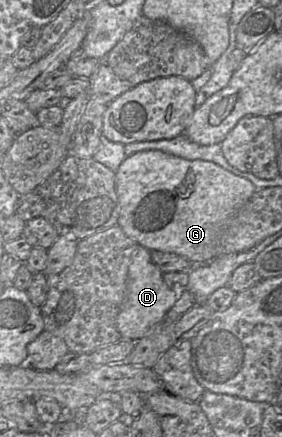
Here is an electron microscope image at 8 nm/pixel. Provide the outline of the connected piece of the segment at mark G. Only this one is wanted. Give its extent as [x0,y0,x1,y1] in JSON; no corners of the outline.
[115,150,257,265]

